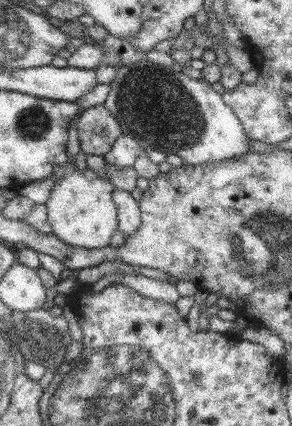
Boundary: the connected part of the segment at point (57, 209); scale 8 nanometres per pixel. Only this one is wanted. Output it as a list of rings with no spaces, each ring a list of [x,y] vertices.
[[[86,167],[80,171],[70,169],[64,178],[60,178],[48,195],[45,202],[47,221],[51,226],[51,234],[58,237],[60,242],[82,248],[102,248],[109,246],[108,240],[116,230],[117,207],[113,201],[113,187],[102,180]]]

